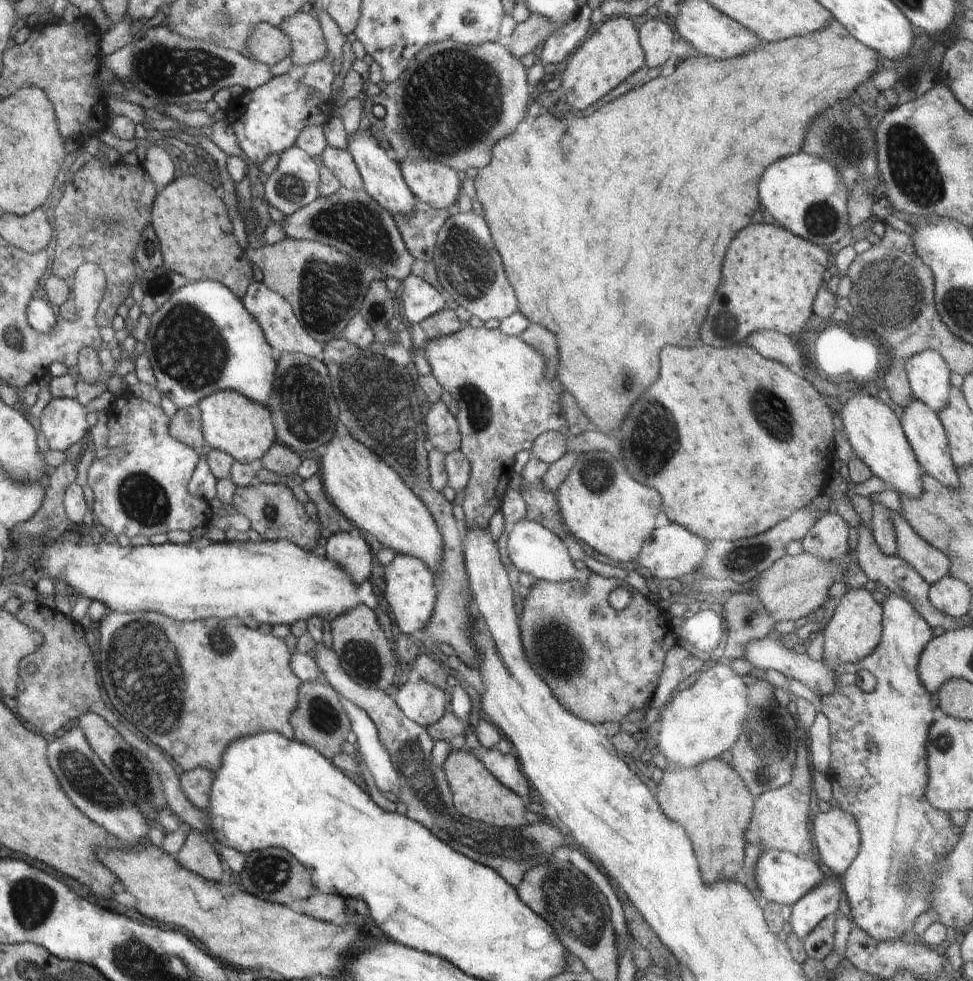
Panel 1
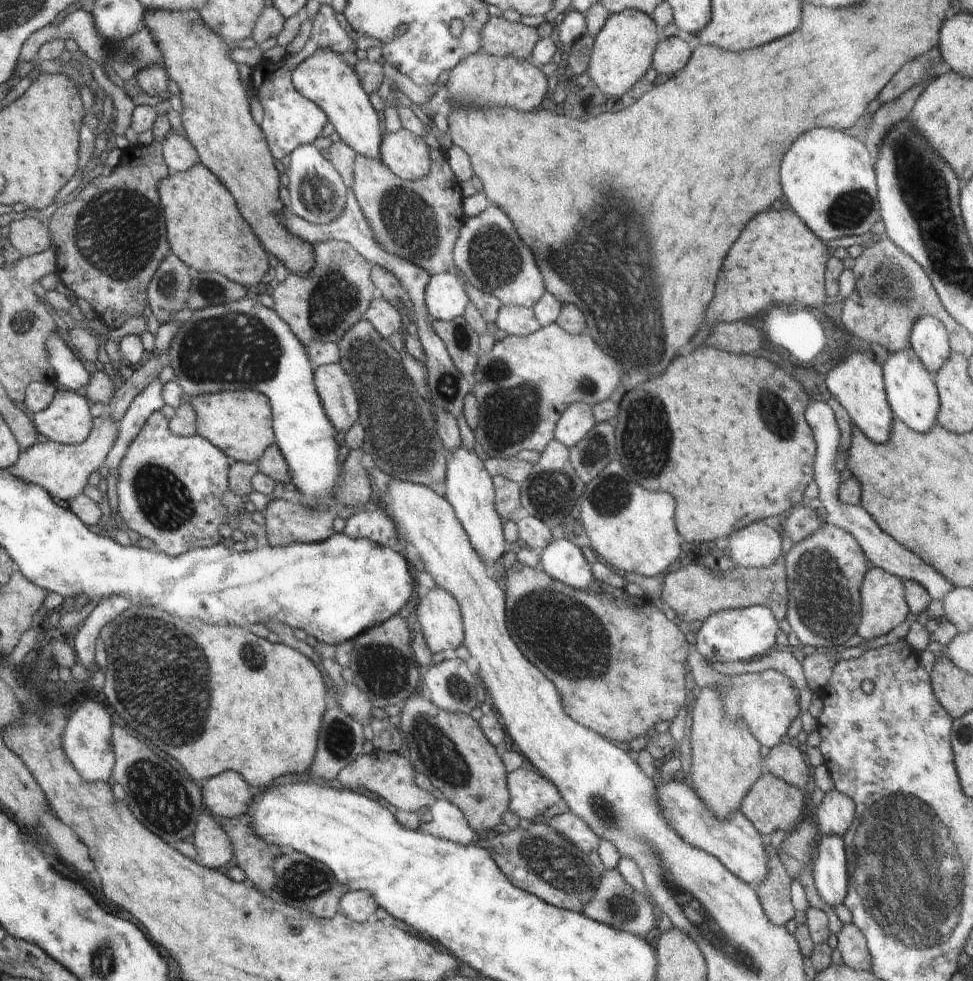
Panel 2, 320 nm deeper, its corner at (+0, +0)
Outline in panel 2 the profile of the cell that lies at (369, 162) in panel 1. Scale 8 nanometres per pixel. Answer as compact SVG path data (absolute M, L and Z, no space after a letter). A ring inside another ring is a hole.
M320 49L294 70L291 81L301 95L311 99L327 113L342 141L358 155L380 161L383 140L378 114L370 104L370 98L363 89L355 67L349 65L341 54L335 50Z

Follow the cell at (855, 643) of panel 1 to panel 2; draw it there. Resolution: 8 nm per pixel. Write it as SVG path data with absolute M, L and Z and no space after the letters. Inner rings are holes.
M880 567L870 568L866 571L861 592L861 619L857 628L857 634L864 641L878 638L888 634L893 628L902 624L910 612L905 599L903 580L896 575L890 574Z

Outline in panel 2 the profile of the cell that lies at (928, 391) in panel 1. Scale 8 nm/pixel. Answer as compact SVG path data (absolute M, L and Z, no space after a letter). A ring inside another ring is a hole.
M926 315L920 317L912 327L909 346L930 374L934 375L942 368L952 351L948 339L949 334L942 322Z

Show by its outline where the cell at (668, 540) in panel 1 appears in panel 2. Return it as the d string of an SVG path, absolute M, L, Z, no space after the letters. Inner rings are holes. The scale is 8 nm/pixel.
M756 522L738 532L725 547L738 567L766 568L784 558L779 530Z

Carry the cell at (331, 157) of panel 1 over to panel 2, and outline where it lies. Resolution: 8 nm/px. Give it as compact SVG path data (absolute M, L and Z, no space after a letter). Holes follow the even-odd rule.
M440 149L432 151L432 170L424 178L405 181L382 161L362 155L355 158L352 192L366 215L377 243L396 257L413 262L428 274L461 276L454 250L462 231L462 212L450 212L450 200L462 200L460 184Z

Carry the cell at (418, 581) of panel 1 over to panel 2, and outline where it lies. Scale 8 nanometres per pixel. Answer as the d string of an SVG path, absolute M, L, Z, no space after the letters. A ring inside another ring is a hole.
M436 586L434 589L422 589L423 597L416 614L417 626L425 636L430 650L454 652L464 645L466 631L463 625L463 613L459 602L447 590Z

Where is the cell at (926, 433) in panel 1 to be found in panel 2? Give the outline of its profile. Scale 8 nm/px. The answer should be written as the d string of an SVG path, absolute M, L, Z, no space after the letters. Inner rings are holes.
M909 346L887 356L883 364L883 381L888 404L902 424L917 433L926 432L937 422L940 401L934 375L922 364Z

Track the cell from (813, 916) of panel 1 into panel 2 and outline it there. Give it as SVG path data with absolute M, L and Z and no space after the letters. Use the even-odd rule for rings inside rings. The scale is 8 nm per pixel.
M822 834L812 866L818 894L833 908L842 904L850 874L843 836Z

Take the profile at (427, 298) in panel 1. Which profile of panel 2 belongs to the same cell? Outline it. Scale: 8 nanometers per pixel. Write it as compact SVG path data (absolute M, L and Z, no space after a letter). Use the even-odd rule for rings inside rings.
M433 274L426 285L425 301L432 319L449 321L462 317L471 303L469 286L462 276Z

